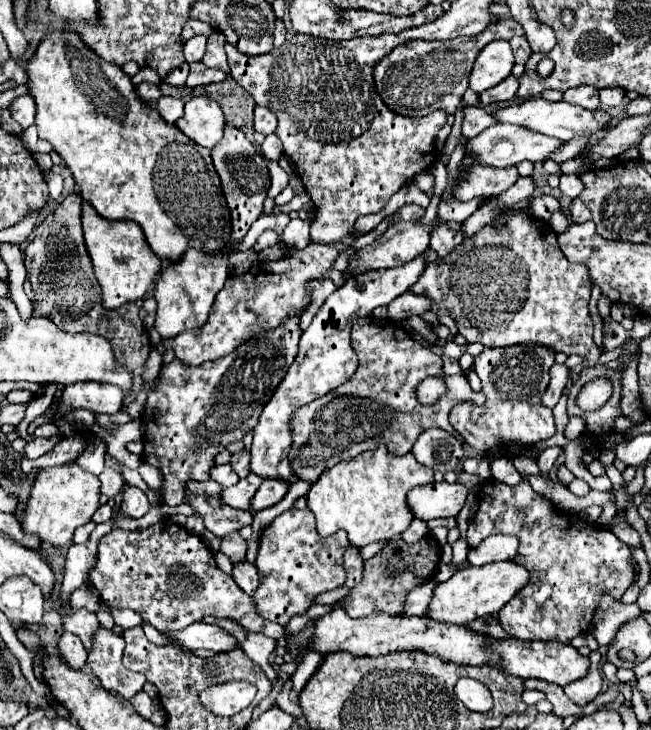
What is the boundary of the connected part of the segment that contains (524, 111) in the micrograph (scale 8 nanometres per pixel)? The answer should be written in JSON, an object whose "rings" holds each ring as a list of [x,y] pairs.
{"rings":[[[530,98],[530,100],[524,100],[520,104],[514,104],[514,106],[508,106],[508,108],[502,108],[498,112],[492,114],[496,118],[496,122],[500,124],[516,124],[516,126],[524,126],[532,132],[540,132],[540,134],[546,134],[546,136],[554,136],[558,140],[570,140],[574,136],[584,136],[584,134],[598,134],[602,128],[608,128],[610,124],[610,116],[602,110],[596,110],[596,112],[590,112],[590,110],[584,110],[584,108],[578,108],[574,104],[568,104],[568,102],[548,102],[544,98]]]}

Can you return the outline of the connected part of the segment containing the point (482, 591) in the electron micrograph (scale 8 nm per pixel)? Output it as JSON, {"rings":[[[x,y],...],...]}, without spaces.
{"rings":[[[512,560],[492,562],[486,566],[468,566],[458,570],[450,580],[440,582],[434,590],[434,598],[428,606],[428,616],[444,624],[468,624],[474,618],[498,614],[502,606],[510,602],[530,582],[530,572],[524,566],[516,566]]]}

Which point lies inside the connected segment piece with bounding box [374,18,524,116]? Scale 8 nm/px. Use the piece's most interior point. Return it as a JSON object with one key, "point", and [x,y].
{"point":[417,77]}

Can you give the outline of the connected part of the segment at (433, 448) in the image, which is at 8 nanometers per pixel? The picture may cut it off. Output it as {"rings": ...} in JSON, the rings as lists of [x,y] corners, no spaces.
{"rings":[[[438,428],[422,432],[412,448],[412,454],[420,464],[442,474],[456,470],[456,466],[464,458],[462,442],[456,440],[452,434],[448,434],[446,430]]]}

